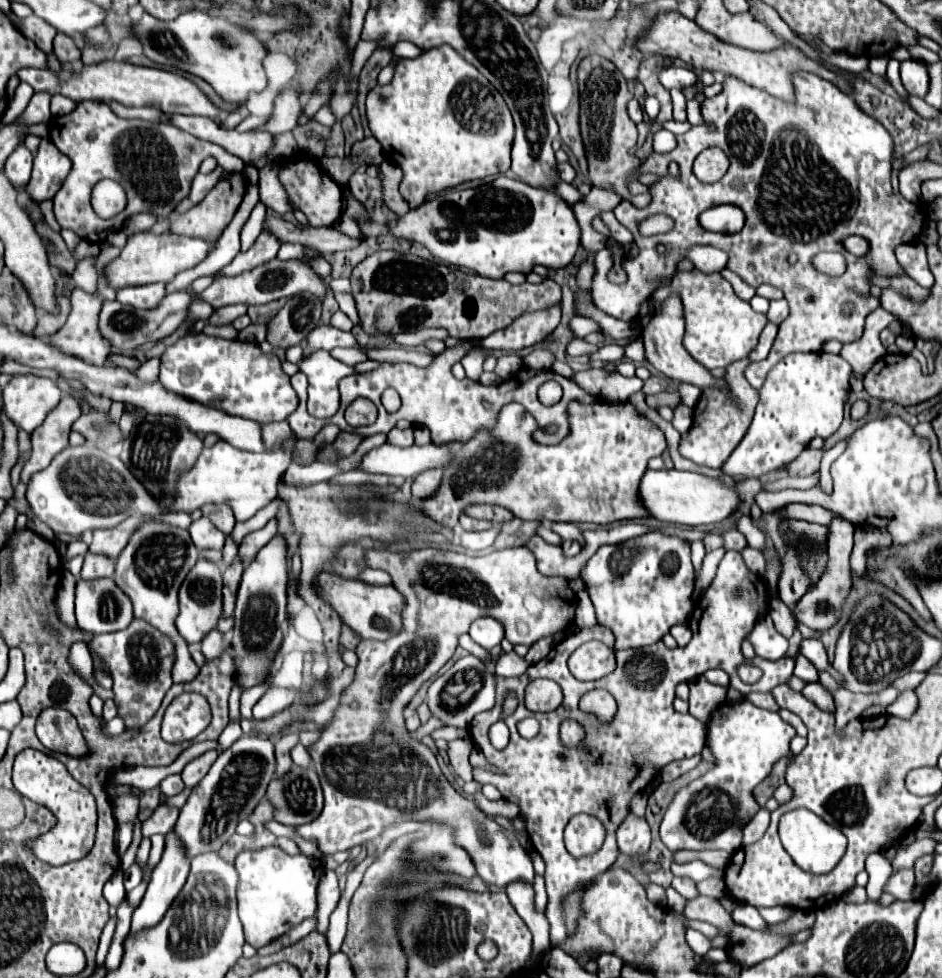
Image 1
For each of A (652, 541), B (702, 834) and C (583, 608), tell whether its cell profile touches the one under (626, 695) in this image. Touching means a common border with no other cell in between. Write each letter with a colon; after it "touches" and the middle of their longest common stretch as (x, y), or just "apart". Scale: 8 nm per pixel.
A: touches (624, 648)
B: touches (704, 734)
C: touches (588, 626)

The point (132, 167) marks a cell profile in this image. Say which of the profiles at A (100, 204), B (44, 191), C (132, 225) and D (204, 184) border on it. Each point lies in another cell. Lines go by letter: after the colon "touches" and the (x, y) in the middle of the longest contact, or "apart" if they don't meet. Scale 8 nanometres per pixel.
A: touches (124, 191)
B: touches (66, 157)
C: touches (137, 213)
D: touches (190, 186)

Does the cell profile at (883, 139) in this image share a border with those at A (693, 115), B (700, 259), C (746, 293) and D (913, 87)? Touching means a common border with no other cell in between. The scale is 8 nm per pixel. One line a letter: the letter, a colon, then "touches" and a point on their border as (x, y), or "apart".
A: touches (700, 112)
B: touches (709, 245)
C: touches (742, 277)
D: apart

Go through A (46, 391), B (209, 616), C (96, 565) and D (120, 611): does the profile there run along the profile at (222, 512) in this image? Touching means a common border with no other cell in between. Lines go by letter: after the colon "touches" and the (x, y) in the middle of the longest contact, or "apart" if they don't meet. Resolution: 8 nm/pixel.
A: apart
B: apart
C: apart
D: apart

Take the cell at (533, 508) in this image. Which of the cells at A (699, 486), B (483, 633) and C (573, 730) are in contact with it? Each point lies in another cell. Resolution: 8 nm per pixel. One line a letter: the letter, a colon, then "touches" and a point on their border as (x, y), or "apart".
A: touches (642, 498)
B: apart
C: apart

